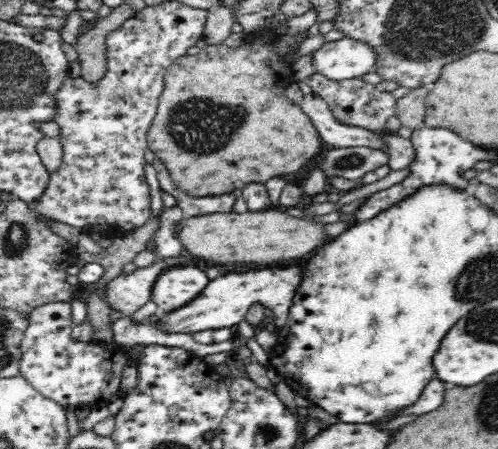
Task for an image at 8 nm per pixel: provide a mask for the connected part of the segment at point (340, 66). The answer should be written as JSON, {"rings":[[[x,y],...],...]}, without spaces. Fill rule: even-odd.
{"rings":[[[351,39],[323,44],[313,53],[313,69],[317,75],[341,81],[362,78],[375,68],[375,53],[371,47]]]}

